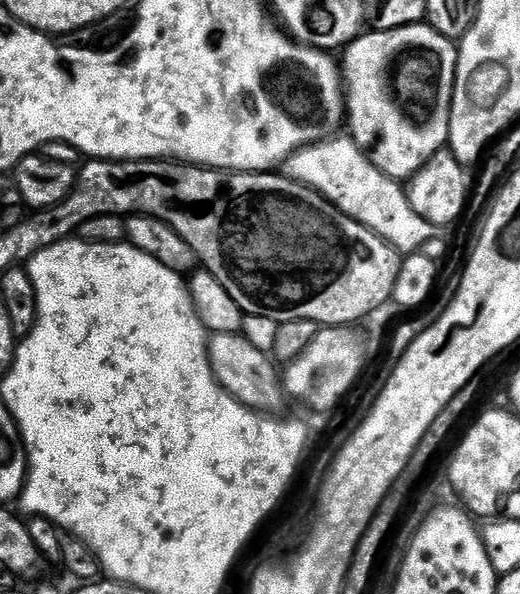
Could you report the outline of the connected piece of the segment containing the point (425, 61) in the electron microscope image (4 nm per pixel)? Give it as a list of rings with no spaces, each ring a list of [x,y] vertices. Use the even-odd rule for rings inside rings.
[[[420,22],[404,28],[394,28],[384,32],[368,31],[360,34],[345,49],[347,57],[341,60],[341,71],[345,79],[347,113],[350,139],[354,140],[377,166],[389,178],[400,182],[410,181],[418,174],[435,154],[445,148],[450,141],[451,99],[455,93],[455,71],[459,61],[459,49],[456,41],[442,36],[430,23]],[[399,86],[399,106],[393,104],[391,88]]]

